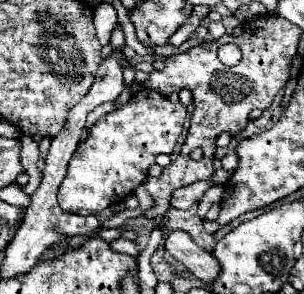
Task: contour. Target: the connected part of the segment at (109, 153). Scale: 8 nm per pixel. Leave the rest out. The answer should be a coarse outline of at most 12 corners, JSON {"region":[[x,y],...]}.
{"region":[[150,88],[102,116],[58,188],[102,212],[170,154],[186,106]]}

